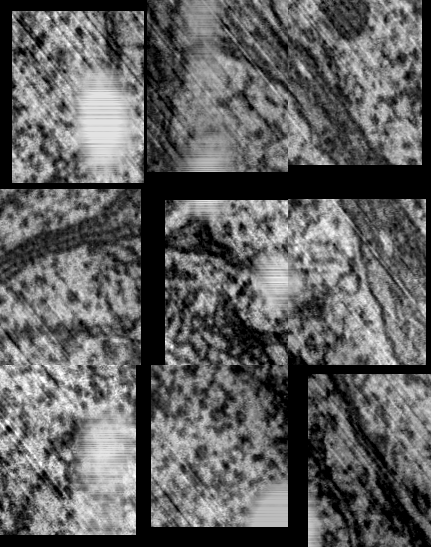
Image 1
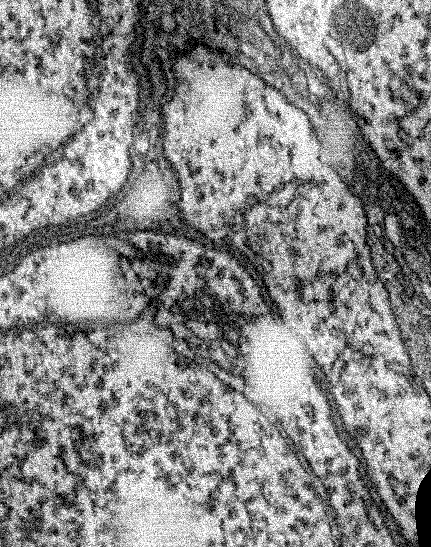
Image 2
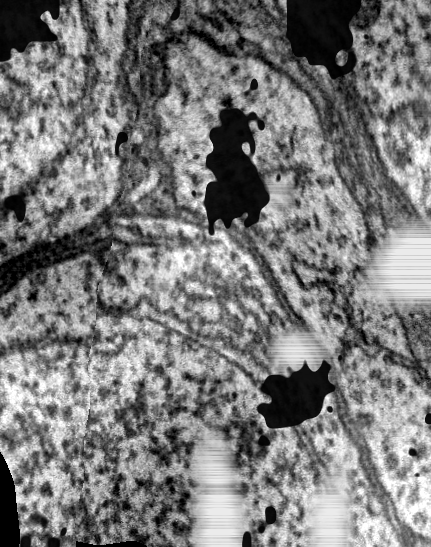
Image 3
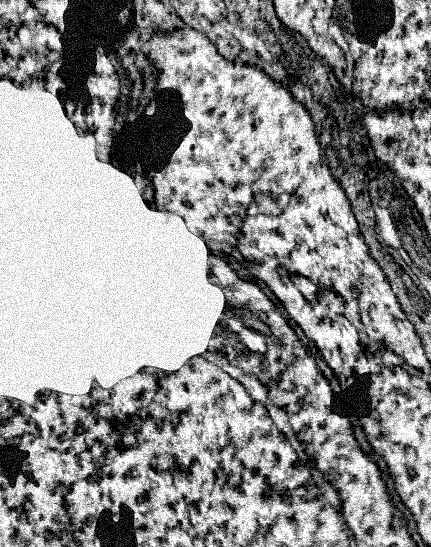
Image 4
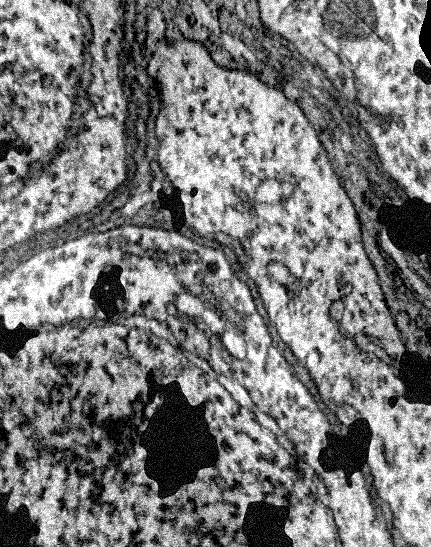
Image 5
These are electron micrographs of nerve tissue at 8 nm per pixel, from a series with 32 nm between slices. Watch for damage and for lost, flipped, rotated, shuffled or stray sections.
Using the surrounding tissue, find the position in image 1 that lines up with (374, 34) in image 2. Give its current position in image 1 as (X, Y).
(364, 16)

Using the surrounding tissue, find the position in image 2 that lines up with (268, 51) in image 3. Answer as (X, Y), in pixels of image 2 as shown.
(263, 65)

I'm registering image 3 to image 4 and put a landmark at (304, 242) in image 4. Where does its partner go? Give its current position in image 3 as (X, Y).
(305, 225)

